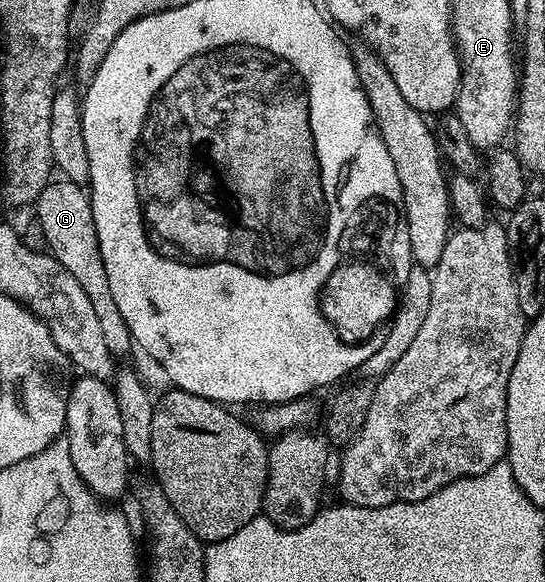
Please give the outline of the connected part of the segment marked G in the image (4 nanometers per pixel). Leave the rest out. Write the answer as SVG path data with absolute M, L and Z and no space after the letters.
M55 179L42 189L41 195L33 207L35 221L43 228L48 252L73 275L89 298L102 328L104 342L111 356L120 359L133 350L131 332L125 326L121 311L109 291L109 277L106 274L104 260L101 257L100 243L97 242L96 223L90 194L84 186L66 179Z

